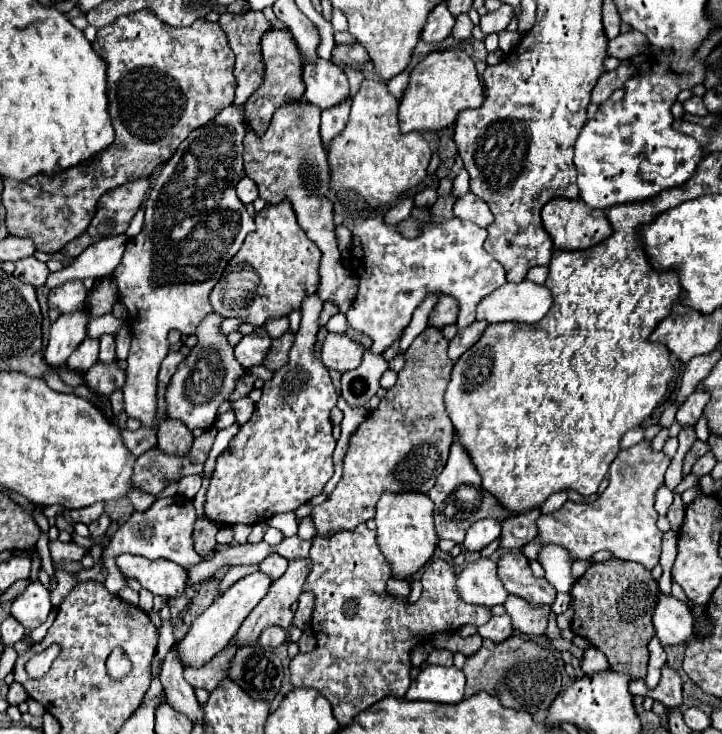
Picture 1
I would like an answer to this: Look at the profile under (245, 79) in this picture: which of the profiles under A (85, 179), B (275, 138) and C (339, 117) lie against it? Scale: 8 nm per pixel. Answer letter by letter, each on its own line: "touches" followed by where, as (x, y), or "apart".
A: touches (235, 59)
B: apart
C: apart

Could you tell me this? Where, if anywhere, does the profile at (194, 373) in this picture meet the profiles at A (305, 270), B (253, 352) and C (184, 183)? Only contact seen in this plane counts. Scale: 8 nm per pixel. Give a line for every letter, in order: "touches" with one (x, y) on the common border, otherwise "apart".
A: touches (219, 313)
B: touches (237, 359)
C: touches (202, 320)

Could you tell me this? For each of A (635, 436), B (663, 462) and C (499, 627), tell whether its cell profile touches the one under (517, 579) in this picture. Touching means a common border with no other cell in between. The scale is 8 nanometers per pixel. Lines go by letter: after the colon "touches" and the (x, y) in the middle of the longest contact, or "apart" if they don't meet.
A: apart
B: touches (525, 555)
C: apart

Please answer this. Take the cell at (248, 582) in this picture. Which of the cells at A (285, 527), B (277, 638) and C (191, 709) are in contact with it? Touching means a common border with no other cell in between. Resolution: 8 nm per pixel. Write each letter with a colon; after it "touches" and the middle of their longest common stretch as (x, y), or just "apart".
A: apart
B: apart
C: touches (178, 656)

